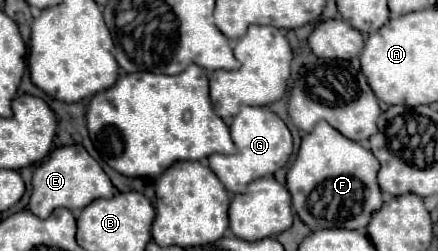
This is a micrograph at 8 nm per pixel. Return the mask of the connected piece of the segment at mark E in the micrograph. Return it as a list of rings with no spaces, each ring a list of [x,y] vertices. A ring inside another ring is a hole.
[[[83,145],[57,147],[33,173],[33,191],[29,199],[29,211],[41,219],[49,217],[57,207],[77,211],[87,207],[95,199],[111,199],[115,187],[101,169],[101,165],[85,151]]]

